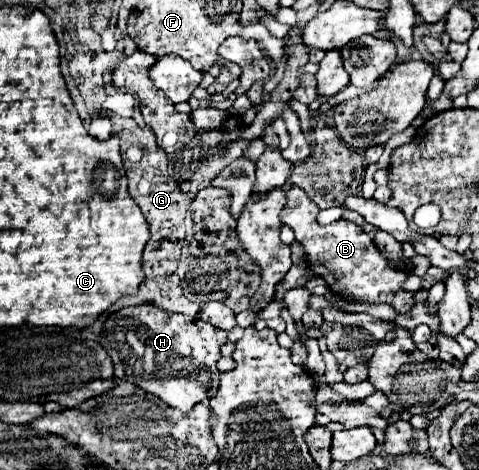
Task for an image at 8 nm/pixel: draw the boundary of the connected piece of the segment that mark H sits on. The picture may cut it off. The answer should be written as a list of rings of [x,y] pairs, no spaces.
[[[153,304],[125,306],[105,318],[99,344],[115,362],[115,378],[137,384],[165,404],[189,412],[193,404],[207,400],[219,386],[219,348],[227,342],[227,332],[203,322],[159,310]]]

